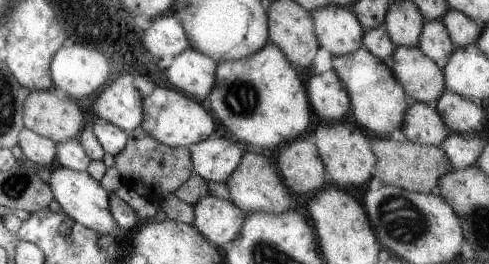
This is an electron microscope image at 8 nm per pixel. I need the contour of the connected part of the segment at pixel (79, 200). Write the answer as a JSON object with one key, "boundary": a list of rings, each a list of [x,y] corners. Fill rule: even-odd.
{"boundary":[[[55,165],[51,168],[51,181],[49,184],[54,199],[61,205],[62,212],[71,220],[76,221],[78,224],[85,226],[87,229],[93,230],[97,235],[112,236],[115,241],[113,246],[117,246],[120,239],[127,240],[123,237],[121,228],[118,227],[112,213],[110,212],[110,194],[103,189],[99,181],[95,181],[87,172],[75,171],[66,167]]]}

